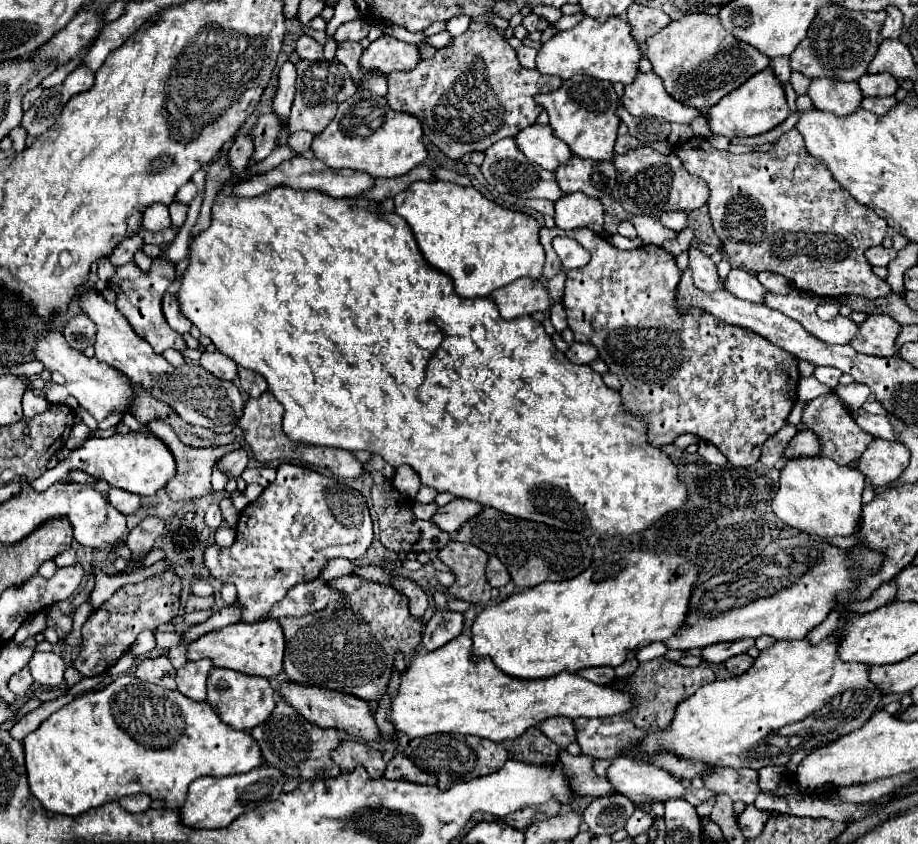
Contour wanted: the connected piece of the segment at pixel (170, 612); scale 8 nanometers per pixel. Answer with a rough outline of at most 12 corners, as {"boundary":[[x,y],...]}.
{"boundary":[[175,573],[123,585],[83,623],[73,667],[105,673],[179,615]]}

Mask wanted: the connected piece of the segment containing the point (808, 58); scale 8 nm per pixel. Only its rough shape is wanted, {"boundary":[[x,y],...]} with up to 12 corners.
{"boundary":[[819,9],[789,55],[809,79],[857,81],[887,11]]}

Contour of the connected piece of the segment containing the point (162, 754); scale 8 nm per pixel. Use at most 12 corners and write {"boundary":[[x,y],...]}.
{"boundary":[[123,675],[23,745],[71,817],[261,765],[251,733]]}

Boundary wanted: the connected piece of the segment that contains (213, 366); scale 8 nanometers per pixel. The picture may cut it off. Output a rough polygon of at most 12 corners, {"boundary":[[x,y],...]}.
{"boundary":[[203,351],[199,363],[219,379],[235,381],[237,365],[219,351]]}

